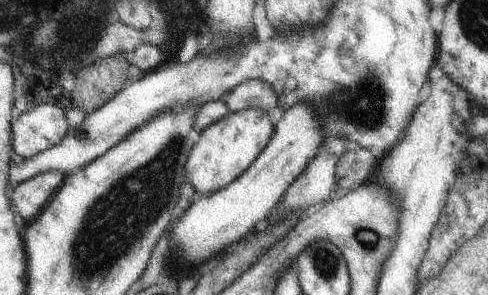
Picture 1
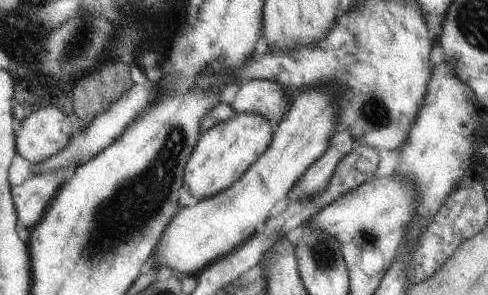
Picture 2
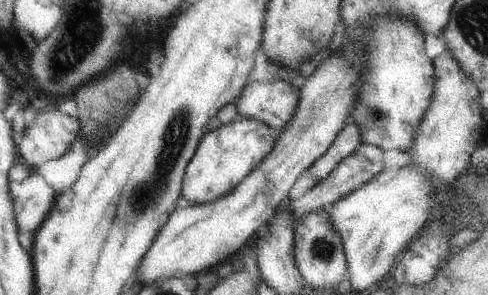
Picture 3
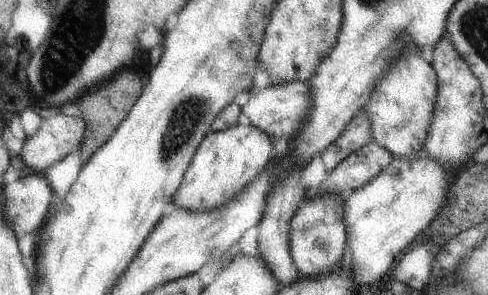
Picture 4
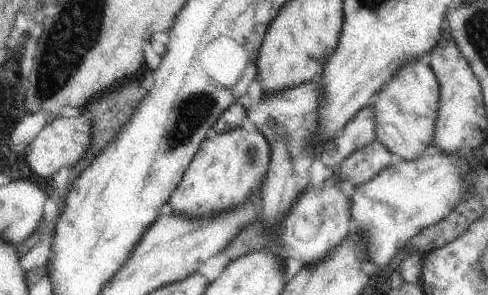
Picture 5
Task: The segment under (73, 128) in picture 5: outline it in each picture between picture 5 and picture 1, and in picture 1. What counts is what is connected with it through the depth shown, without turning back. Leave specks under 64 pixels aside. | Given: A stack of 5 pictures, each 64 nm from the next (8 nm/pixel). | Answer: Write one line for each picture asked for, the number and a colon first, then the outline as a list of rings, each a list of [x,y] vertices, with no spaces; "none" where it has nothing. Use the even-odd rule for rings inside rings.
1: [[[39,104],[23,114],[15,114],[11,122],[11,154],[31,158],[55,146],[67,134],[63,112],[53,104]]]
2: [[[41,106],[25,114],[15,126],[15,154],[31,164],[43,162],[65,148],[73,132],[69,118],[55,106]]]
3: [[[57,108],[37,112],[33,122],[23,130],[17,144],[17,156],[23,158],[31,168],[37,168],[67,154],[71,144],[77,140],[77,132],[77,118],[65,116]]]
4: [[[55,112],[55,116],[43,120],[37,132],[23,140],[19,156],[31,170],[35,170],[35,174],[41,174],[53,162],[59,162],[67,154],[79,150],[83,138],[83,118],[71,118]]]

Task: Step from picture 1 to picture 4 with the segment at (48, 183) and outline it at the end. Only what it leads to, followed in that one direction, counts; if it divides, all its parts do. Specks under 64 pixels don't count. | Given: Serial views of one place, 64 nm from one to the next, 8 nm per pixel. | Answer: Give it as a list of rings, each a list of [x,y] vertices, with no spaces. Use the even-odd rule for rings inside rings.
[[[31,174],[3,186],[3,212],[17,240],[43,228],[51,194],[41,174]]]

